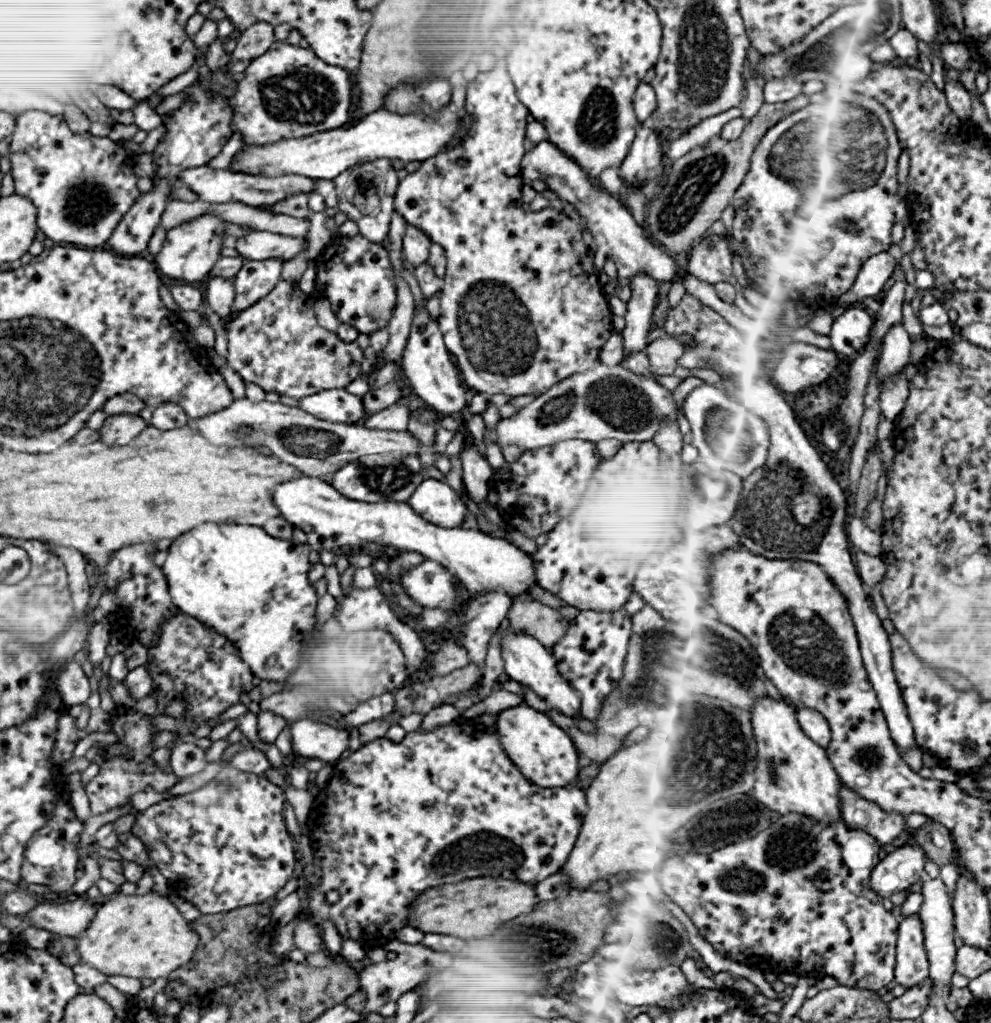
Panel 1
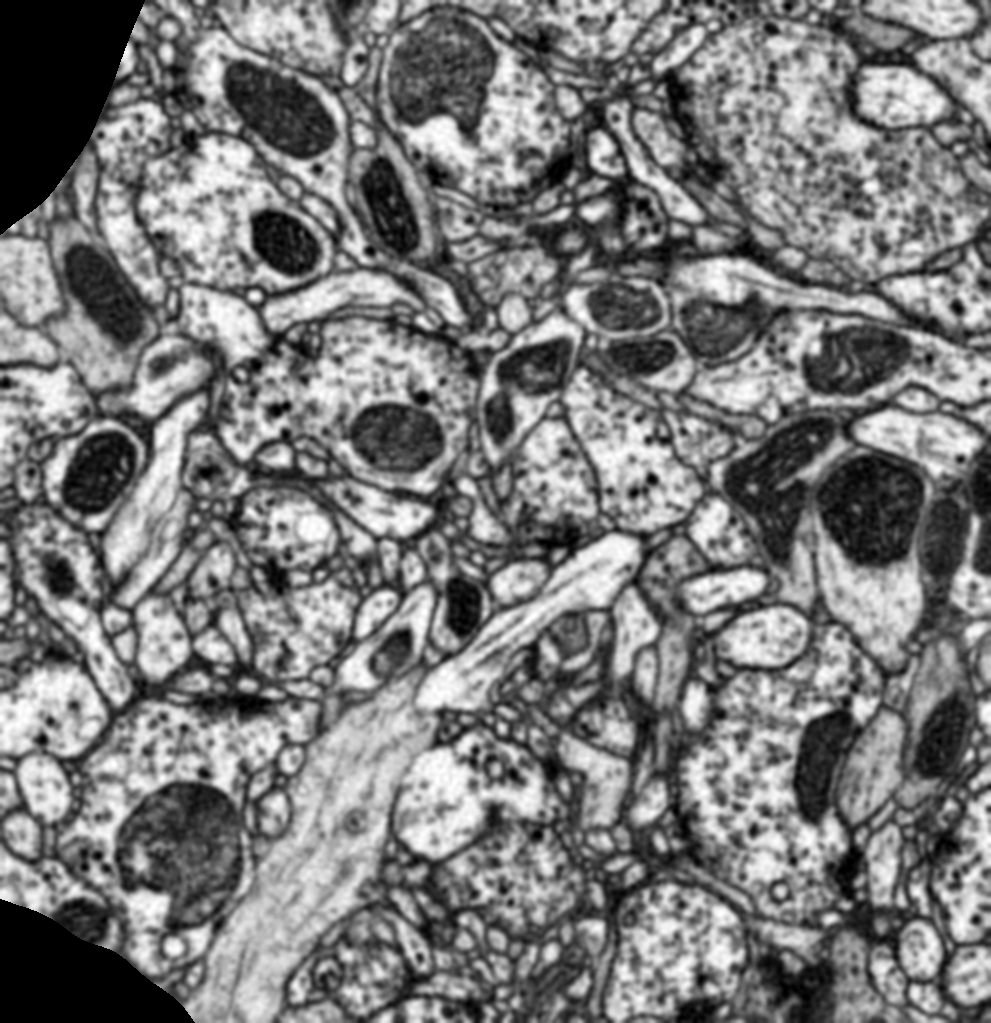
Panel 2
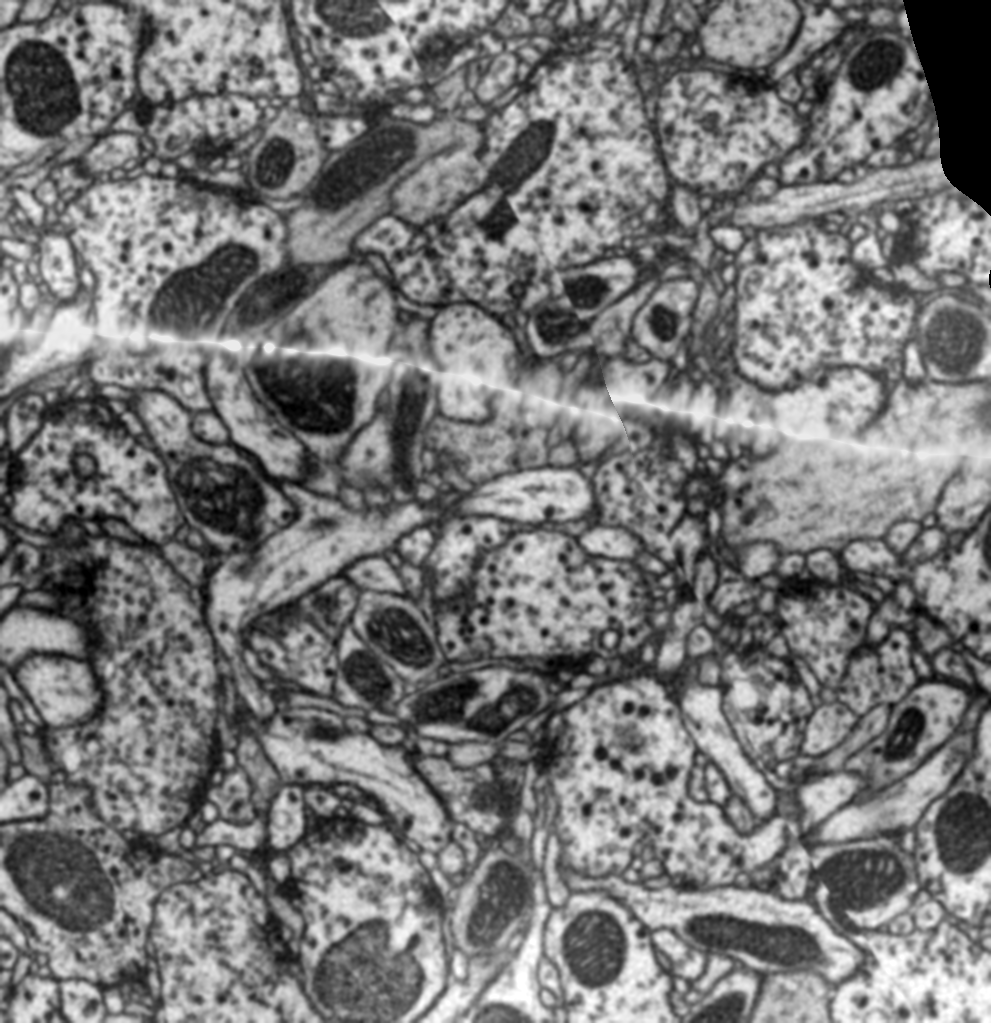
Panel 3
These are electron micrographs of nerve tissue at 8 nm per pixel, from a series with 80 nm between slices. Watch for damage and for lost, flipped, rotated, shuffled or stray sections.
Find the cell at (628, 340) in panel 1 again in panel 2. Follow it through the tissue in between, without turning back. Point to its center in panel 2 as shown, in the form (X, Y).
(296, 123)

